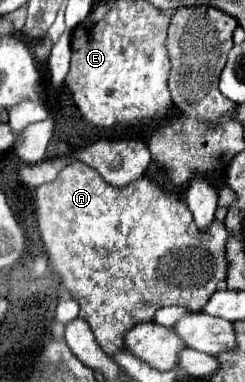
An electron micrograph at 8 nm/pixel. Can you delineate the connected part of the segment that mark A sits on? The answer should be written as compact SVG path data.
M75 160L65 166L53 182L35 190L35 204L39 236L53 272L61 278L65 290L79 302L79 316L89 322L105 354L119 350L119 338L137 322L149 322L163 306L181 304L183 308L201 312L215 294L217 284L227 276L225 246L229 232L225 224L211 222L205 230L199 230L181 194L161 188L147 176L123 188L113 188L95 168Z

